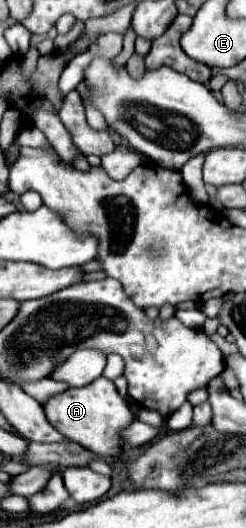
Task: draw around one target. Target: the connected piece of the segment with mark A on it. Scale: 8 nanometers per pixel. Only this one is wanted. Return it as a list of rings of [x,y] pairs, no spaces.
[[[104,376],[96,378],[94,382],[82,386],[82,388],[68,388],[52,400],[46,400],[44,412],[48,422],[64,434],[68,440],[82,444],[86,450],[98,454],[98,456],[116,456],[122,452],[118,432],[126,428],[134,418],[128,408],[128,402],[118,396],[116,386],[112,380],[106,380]]]

